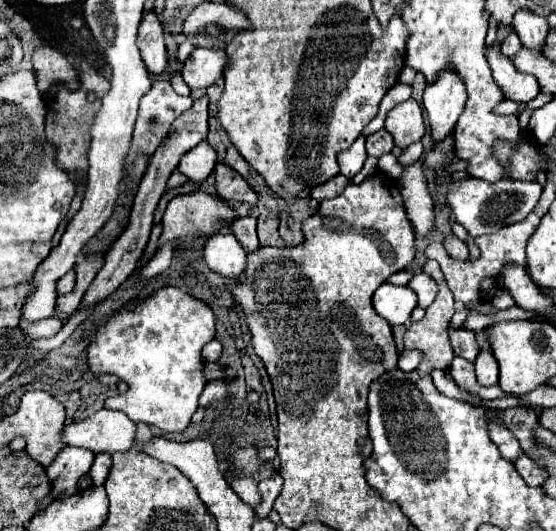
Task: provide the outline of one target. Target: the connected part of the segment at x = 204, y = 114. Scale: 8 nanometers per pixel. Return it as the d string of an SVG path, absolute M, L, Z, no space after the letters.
M202 97L198 101L194 101L194 105L190 107L188 113L182 113L174 125L172 125L172 131L170 135L162 141L162 145L158 147L158 151L154 153L152 157L152 163L138 187L138 193L134 197L134 207L132 207L132 213L130 213L130 225L128 229L120 235L120 239L112 245L112 249L106 253L106 263L104 267L100 269L100 273L96 275L96 279L92 281L92 285L88 287L88 291L84 293L84 299L80 303L82 309L86 307L92 307L100 301L104 301L110 293L114 293L136 269L142 253L144 253L144 247L148 243L148 237L150 237L150 229L152 229L152 219L154 219L154 211L158 207L158 201L162 197L162 193L166 191L166 181L168 177L172 175L172 171L178 167L180 163L180 157L190 151L192 147L196 147L202 139L206 139L206 133L208 133L208 97Z

